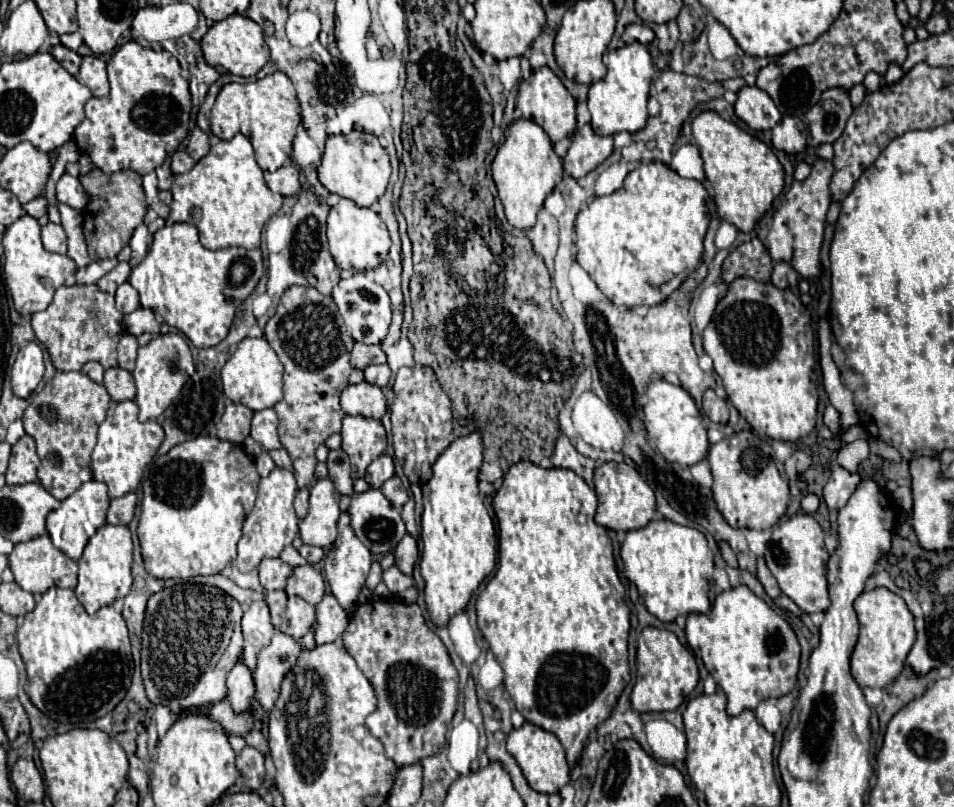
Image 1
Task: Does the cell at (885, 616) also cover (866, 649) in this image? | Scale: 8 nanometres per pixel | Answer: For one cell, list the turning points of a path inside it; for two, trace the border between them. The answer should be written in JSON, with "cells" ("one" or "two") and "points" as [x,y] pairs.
{"cells":"one","points":[[882,634]]}

